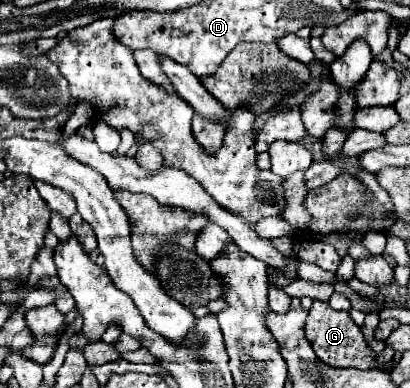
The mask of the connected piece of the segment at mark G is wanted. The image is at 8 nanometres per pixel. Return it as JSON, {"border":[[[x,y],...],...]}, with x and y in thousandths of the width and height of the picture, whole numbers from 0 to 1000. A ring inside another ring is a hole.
{"border":[[[763,773],[754,820],[744,835],[744,866],[759,881],[778,928],[817,948],[920,948],[920,918],[900,902],[876,840],[841,799],[812,799],[798,778]]]}

